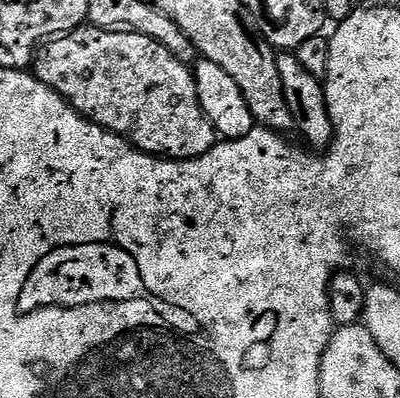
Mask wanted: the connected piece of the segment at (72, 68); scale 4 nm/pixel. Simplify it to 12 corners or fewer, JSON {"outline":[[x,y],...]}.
{"outline":[[85,23],[34,75],[144,153],[206,155],[217,131],[165,45]]}

